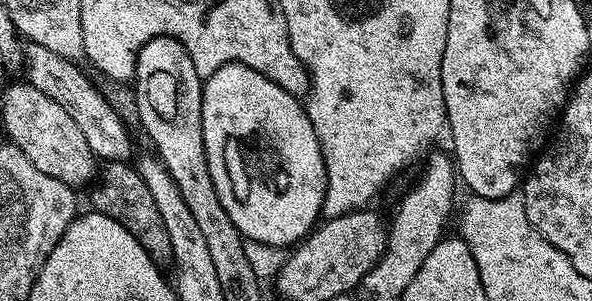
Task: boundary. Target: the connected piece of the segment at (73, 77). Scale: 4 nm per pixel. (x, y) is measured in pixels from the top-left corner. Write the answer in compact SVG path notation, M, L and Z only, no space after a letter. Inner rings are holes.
M31 44L25 50L26 79L33 88L45 92L49 100L57 100L73 121L85 140L89 140L89 148L96 159L109 162L127 162L131 154L131 138L127 135L127 128L123 124L120 111L99 92L98 88L87 79L79 62L70 62L65 56L57 56L57 52L49 52L49 48Z

